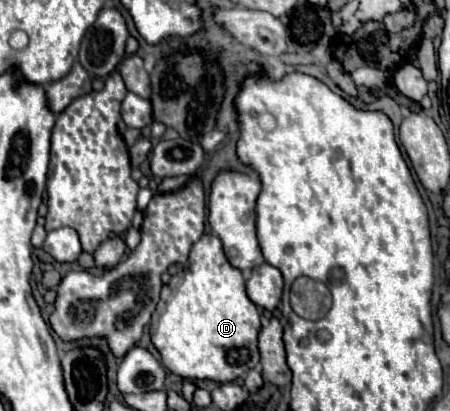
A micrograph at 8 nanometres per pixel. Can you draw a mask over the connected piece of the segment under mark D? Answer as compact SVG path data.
M204 235L192 245L186 269L176 293L150 323L150 341L162 357L162 365L186 379L226 383L244 377L260 361L256 345L260 313L246 295L242 273L226 261L216 235Z

